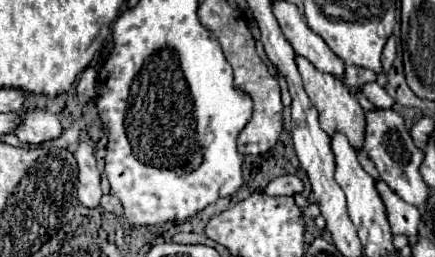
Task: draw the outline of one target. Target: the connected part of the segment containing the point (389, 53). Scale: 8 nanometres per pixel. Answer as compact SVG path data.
M391 35L389 39L387 39L387 45L385 45L385 49L382 51L381 57L381 65L383 65L383 69L389 69L391 65L393 65L393 61L395 61L395 53L397 53L397 41L395 41L395 37Z

